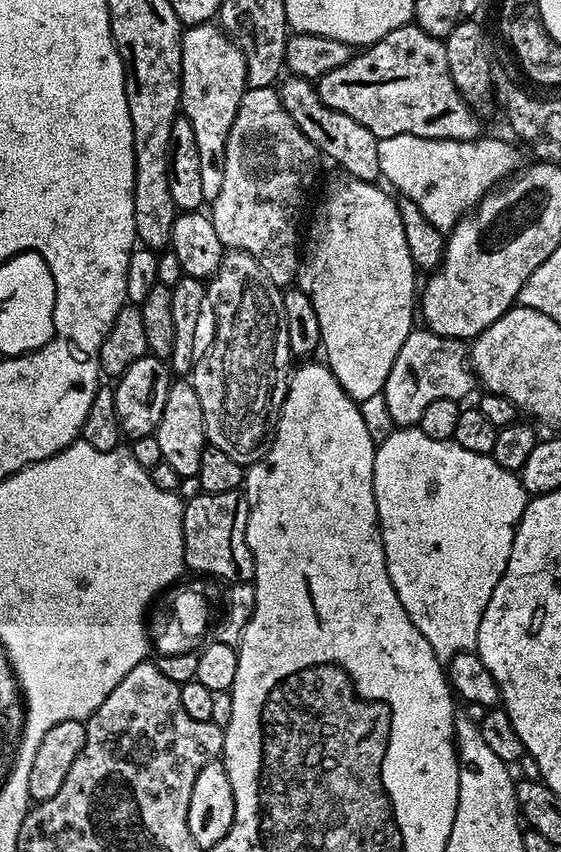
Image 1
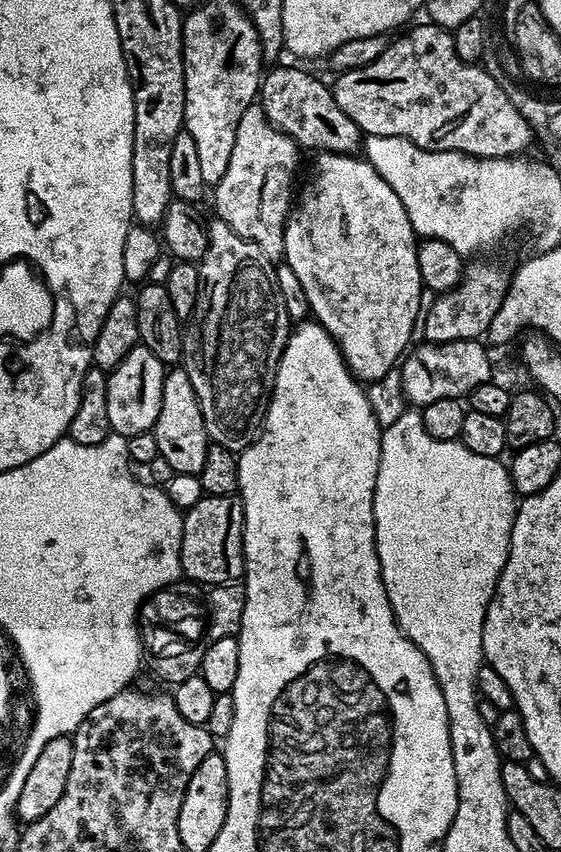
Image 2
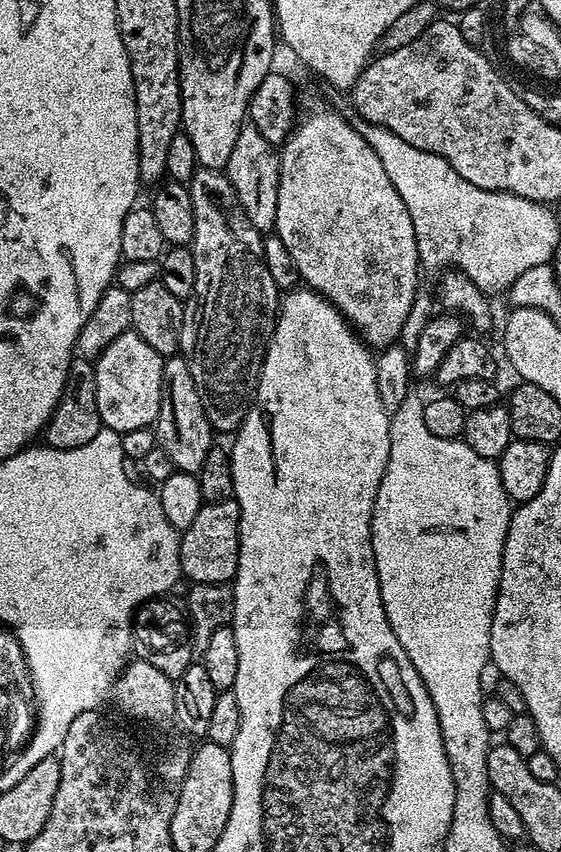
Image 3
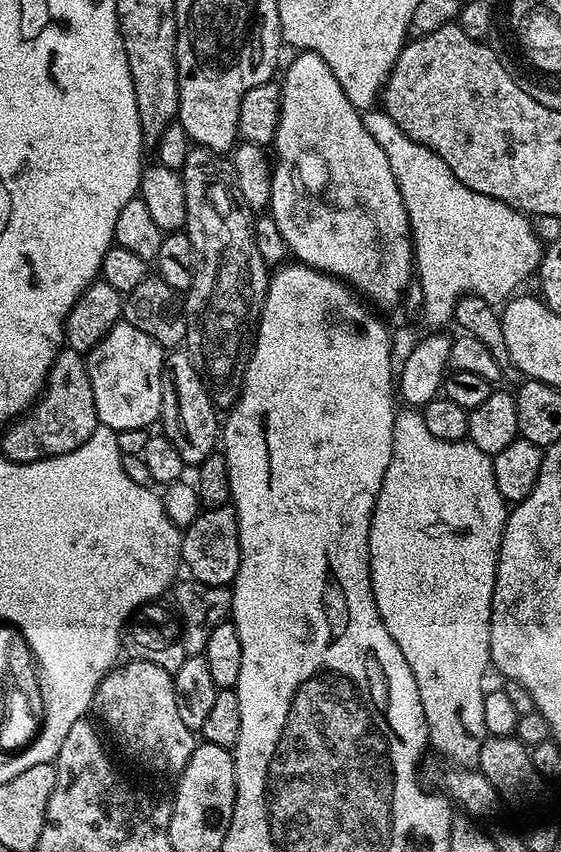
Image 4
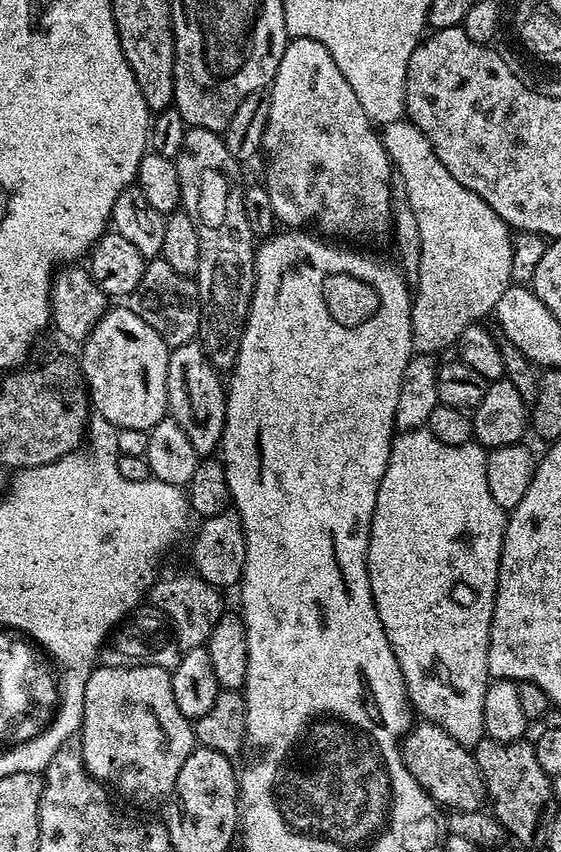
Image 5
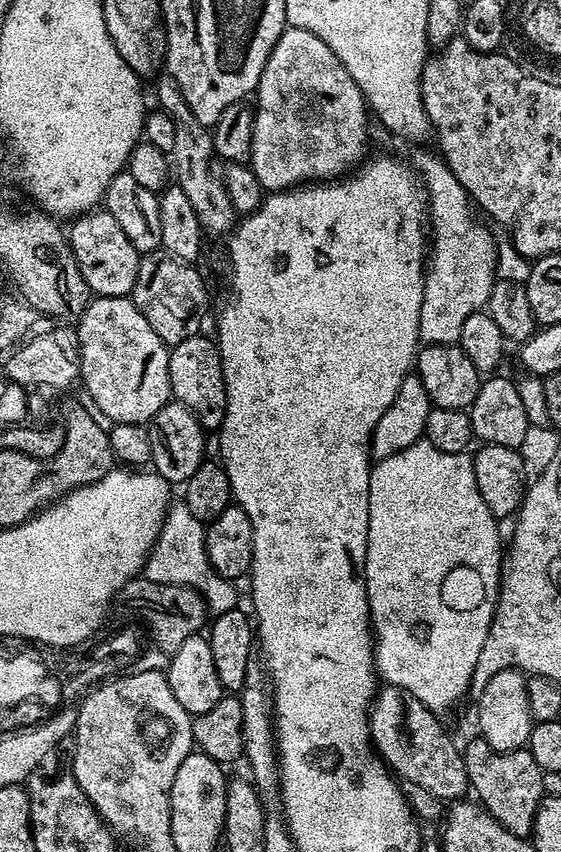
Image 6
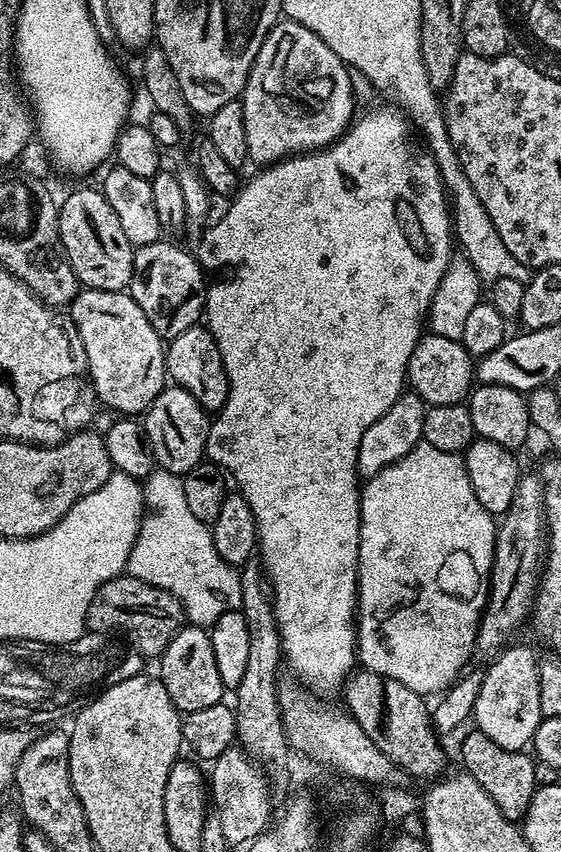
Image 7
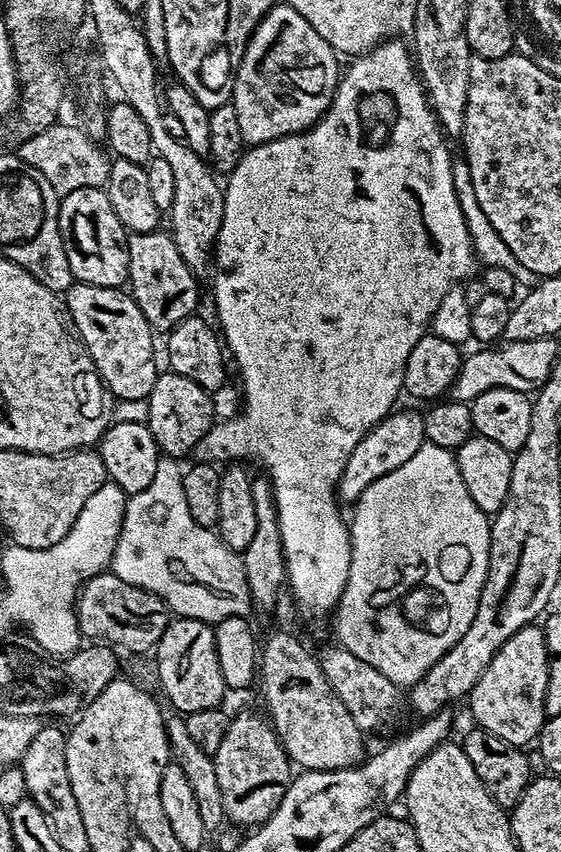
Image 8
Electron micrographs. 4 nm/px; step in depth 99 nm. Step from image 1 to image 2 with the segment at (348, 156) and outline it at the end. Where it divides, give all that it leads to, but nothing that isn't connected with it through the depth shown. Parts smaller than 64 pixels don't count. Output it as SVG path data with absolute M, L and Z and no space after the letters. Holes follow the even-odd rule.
M276 68L260 81L258 103L266 118L275 128L280 128L301 149L316 148L320 152L337 152L351 156L362 148L360 128L334 102L331 87L316 76L300 68Z

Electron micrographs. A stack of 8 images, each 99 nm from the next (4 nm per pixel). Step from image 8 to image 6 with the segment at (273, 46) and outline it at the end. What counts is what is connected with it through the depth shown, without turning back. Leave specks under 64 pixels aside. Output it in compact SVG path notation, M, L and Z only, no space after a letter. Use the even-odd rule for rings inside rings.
M285 27L262 70L262 78L254 93L254 111L256 117L254 118L250 167L260 185L263 186L265 193L287 192L288 189L303 185L305 182L327 182L333 178L343 177L345 174L351 173L365 159L364 151L368 148L368 116L370 120L370 112L364 103L364 95L361 94L360 87L356 85L354 78L350 78L350 74L334 54L334 50L330 50L330 46L326 46L326 42L322 42L322 38L310 34L310 30Z

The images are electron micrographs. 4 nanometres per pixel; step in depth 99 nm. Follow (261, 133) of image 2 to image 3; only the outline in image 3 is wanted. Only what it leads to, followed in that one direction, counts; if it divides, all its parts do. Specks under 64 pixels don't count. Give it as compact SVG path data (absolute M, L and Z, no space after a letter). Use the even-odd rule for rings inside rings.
M246 126L234 142L234 151L230 153L230 162L226 169L232 193L236 195L239 211L245 220L249 220L261 234L268 234L275 229L278 214L278 182L280 181L280 158L277 149L258 130Z

